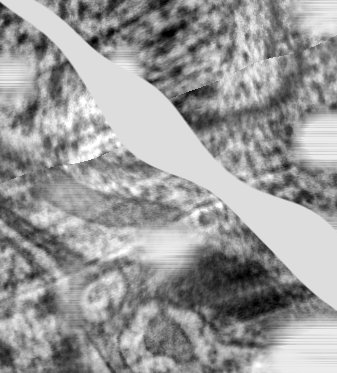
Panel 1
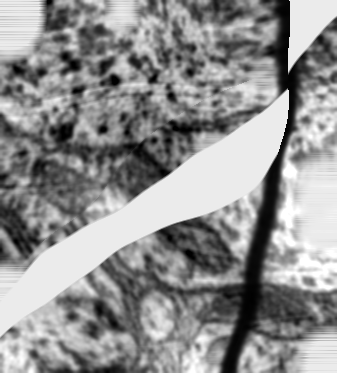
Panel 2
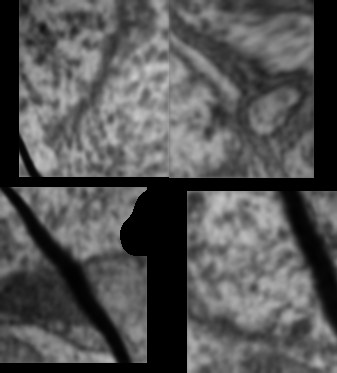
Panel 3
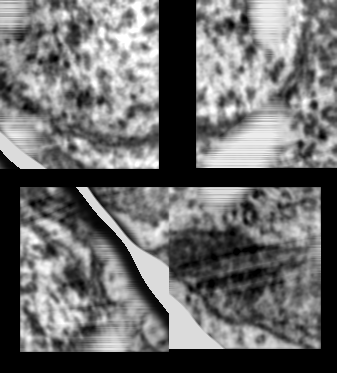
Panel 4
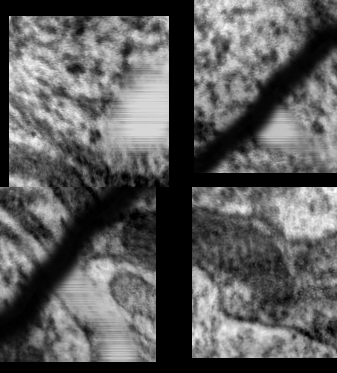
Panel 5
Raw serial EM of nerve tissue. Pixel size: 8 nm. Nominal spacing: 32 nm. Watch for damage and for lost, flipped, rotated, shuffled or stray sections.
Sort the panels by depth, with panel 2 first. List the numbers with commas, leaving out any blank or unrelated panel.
2, 3, 4, 1, 5

